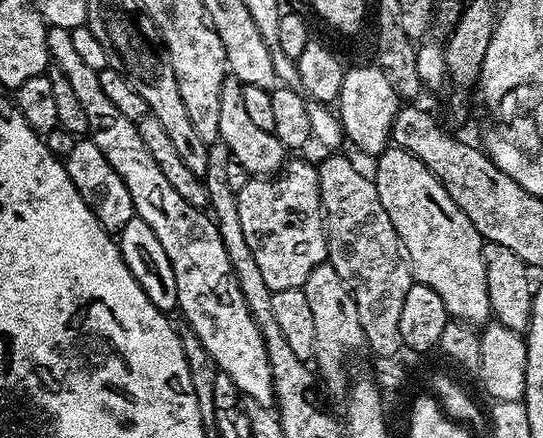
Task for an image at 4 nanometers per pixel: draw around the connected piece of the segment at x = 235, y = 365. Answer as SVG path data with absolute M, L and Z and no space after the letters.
M48 27L47 55L54 67L65 74L65 82L73 86L81 107L85 109L85 118L89 118L87 136L95 143L97 150L105 154L109 166L121 174L121 182L125 182L129 198L133 198L135 215L149 222L149 230L157 234L165 254L169 254L173 278L177 278L178 311L183 312L182 319L191 327L193 334L201 338L201 346L209 350L218 371L229 374L239 393L246 399L271 408L275 404L275 387L269 354L265 350L261 330L257 322L253 322L253 314L249 314L245 294L241 294L241 286L237 286L229 254L225 254L225 242L221 242L218 224L206 211L185 202L185 198L173 190L169 178L161 174L161 166L153 162L153 154L145 142L141 142L138 123L125 118L125 114L121 114L121 110L109 102L109 97L101 91L99 73L79 57L73 47L70 28Z

